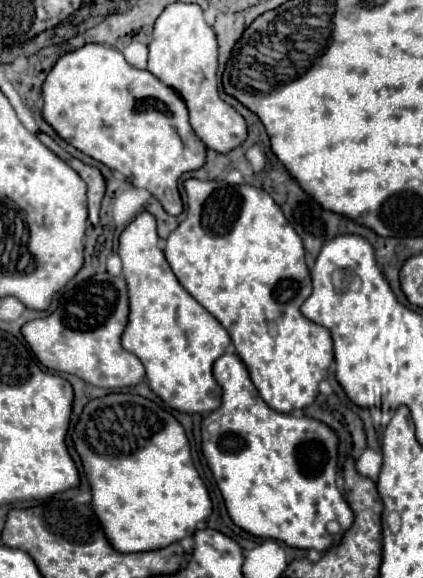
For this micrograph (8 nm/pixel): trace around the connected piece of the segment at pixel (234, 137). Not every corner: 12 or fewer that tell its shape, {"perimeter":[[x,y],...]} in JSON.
{"perimeter":[[197,3],[159,15],[147,69],[197,137],[229,153],[245,119],[217,91],[217,35]]}

